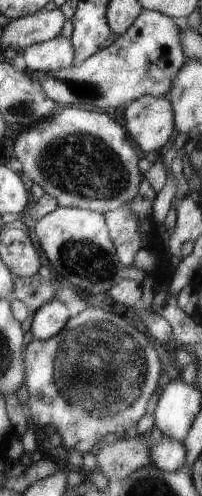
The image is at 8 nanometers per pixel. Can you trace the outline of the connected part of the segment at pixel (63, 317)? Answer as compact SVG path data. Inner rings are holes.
M52 299L33 312L30 331L36 339L51 340L52 337L63 331L70 319L70 311L66 304Z

